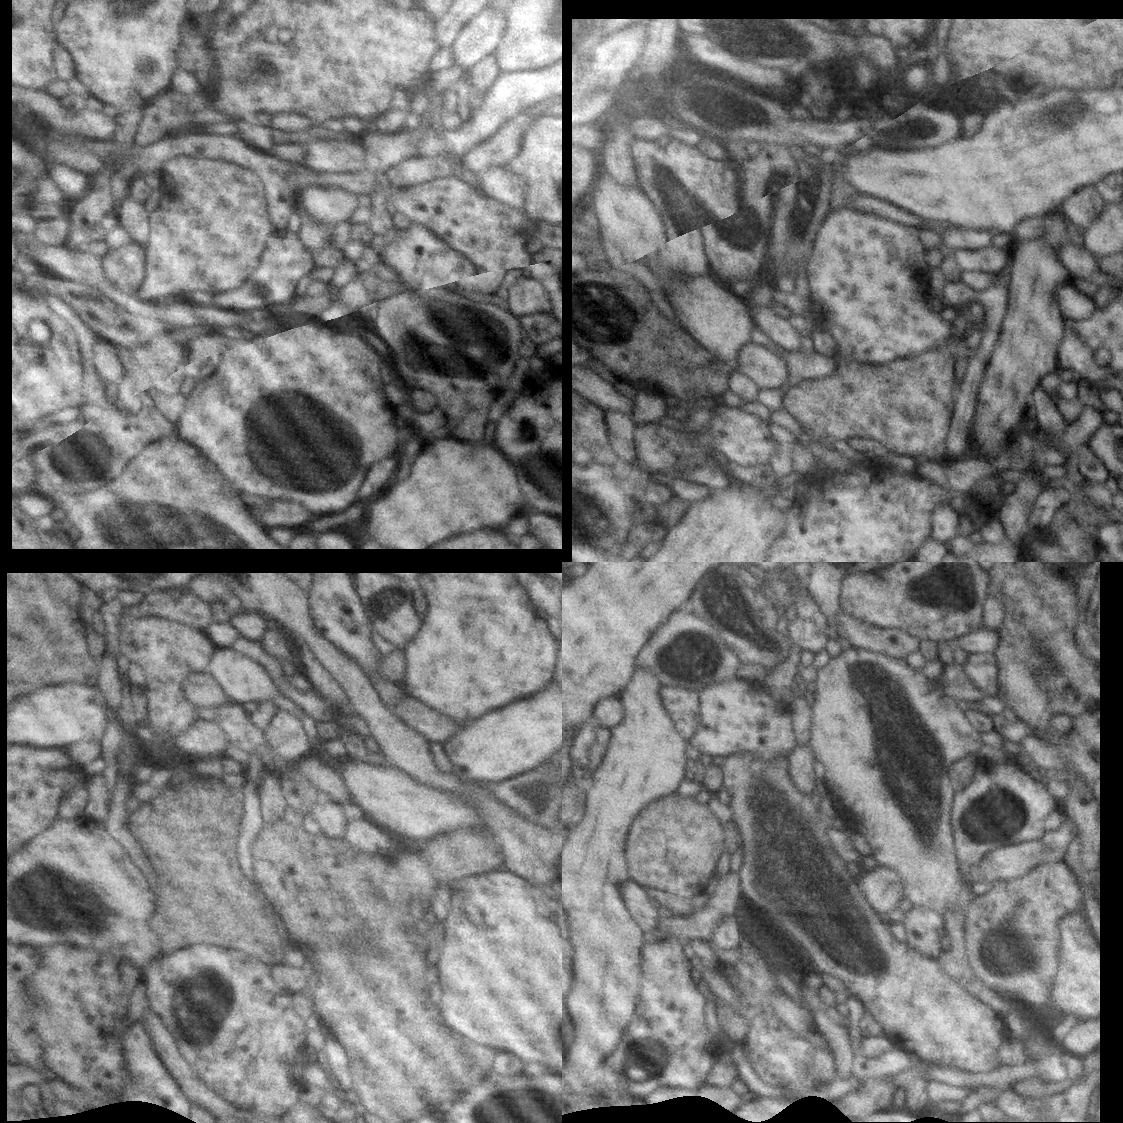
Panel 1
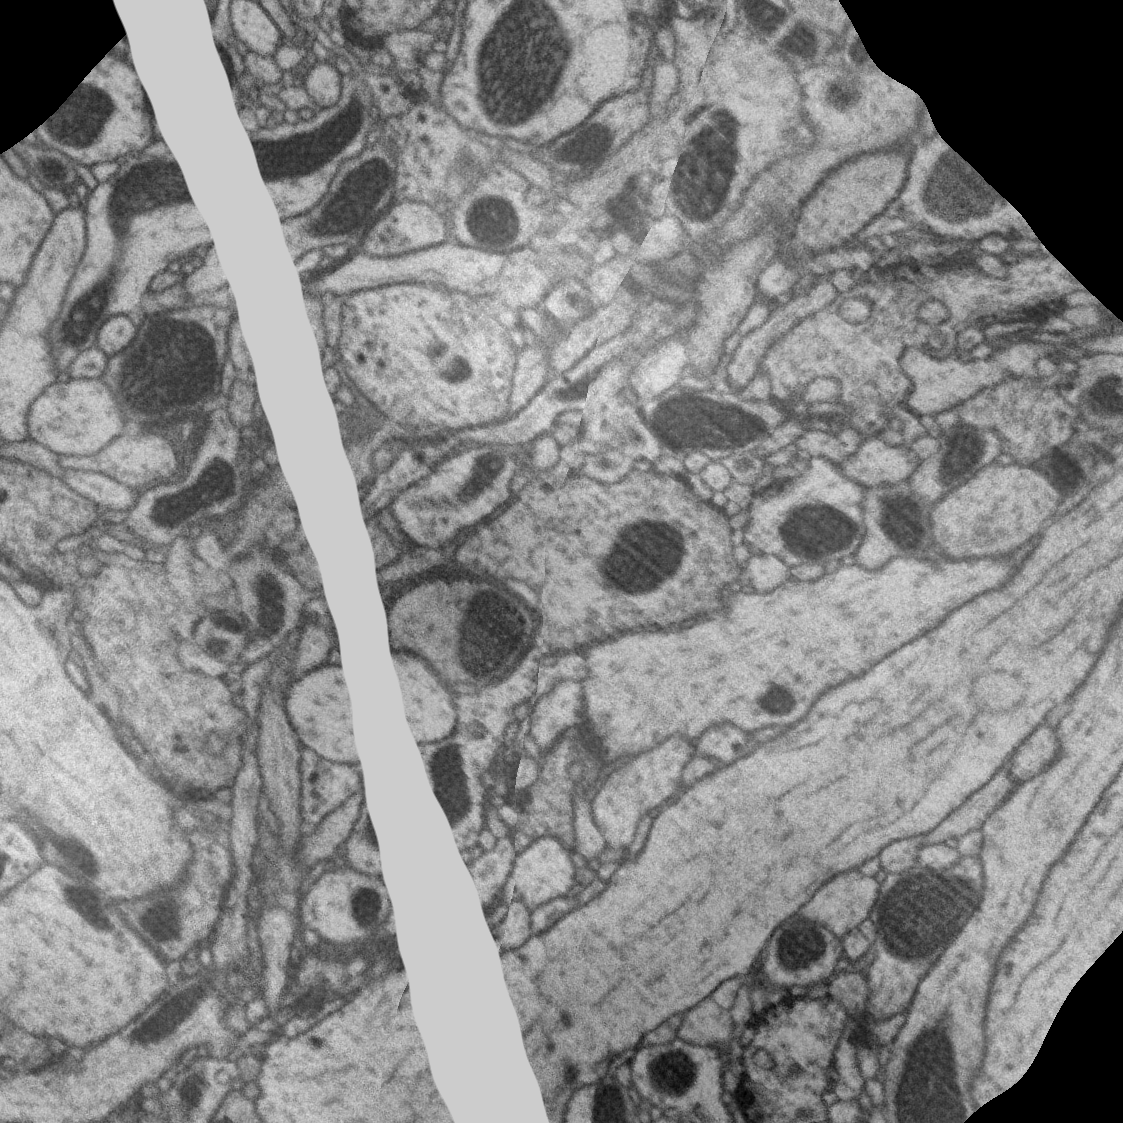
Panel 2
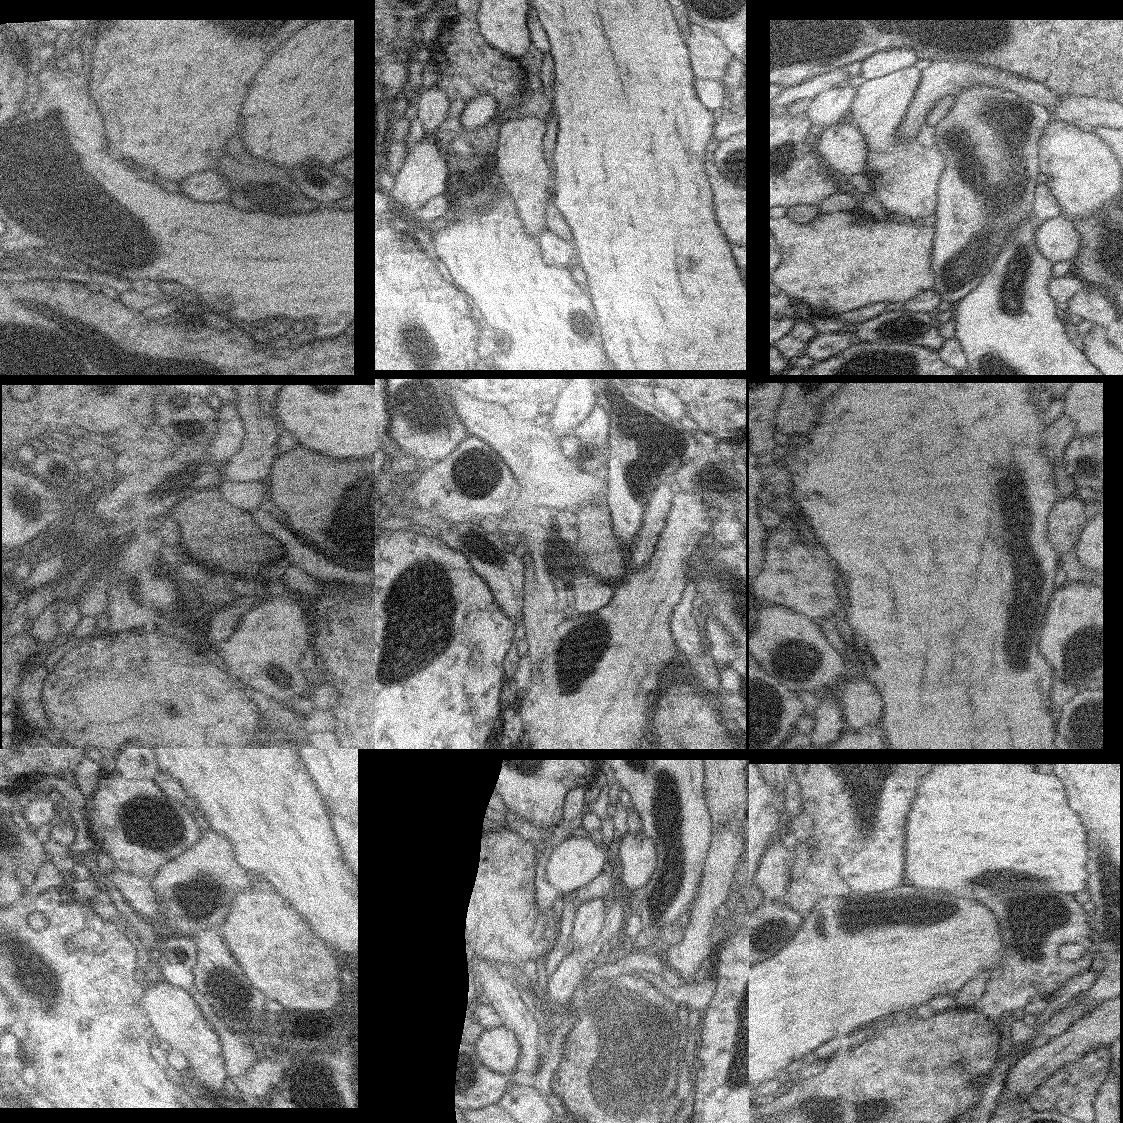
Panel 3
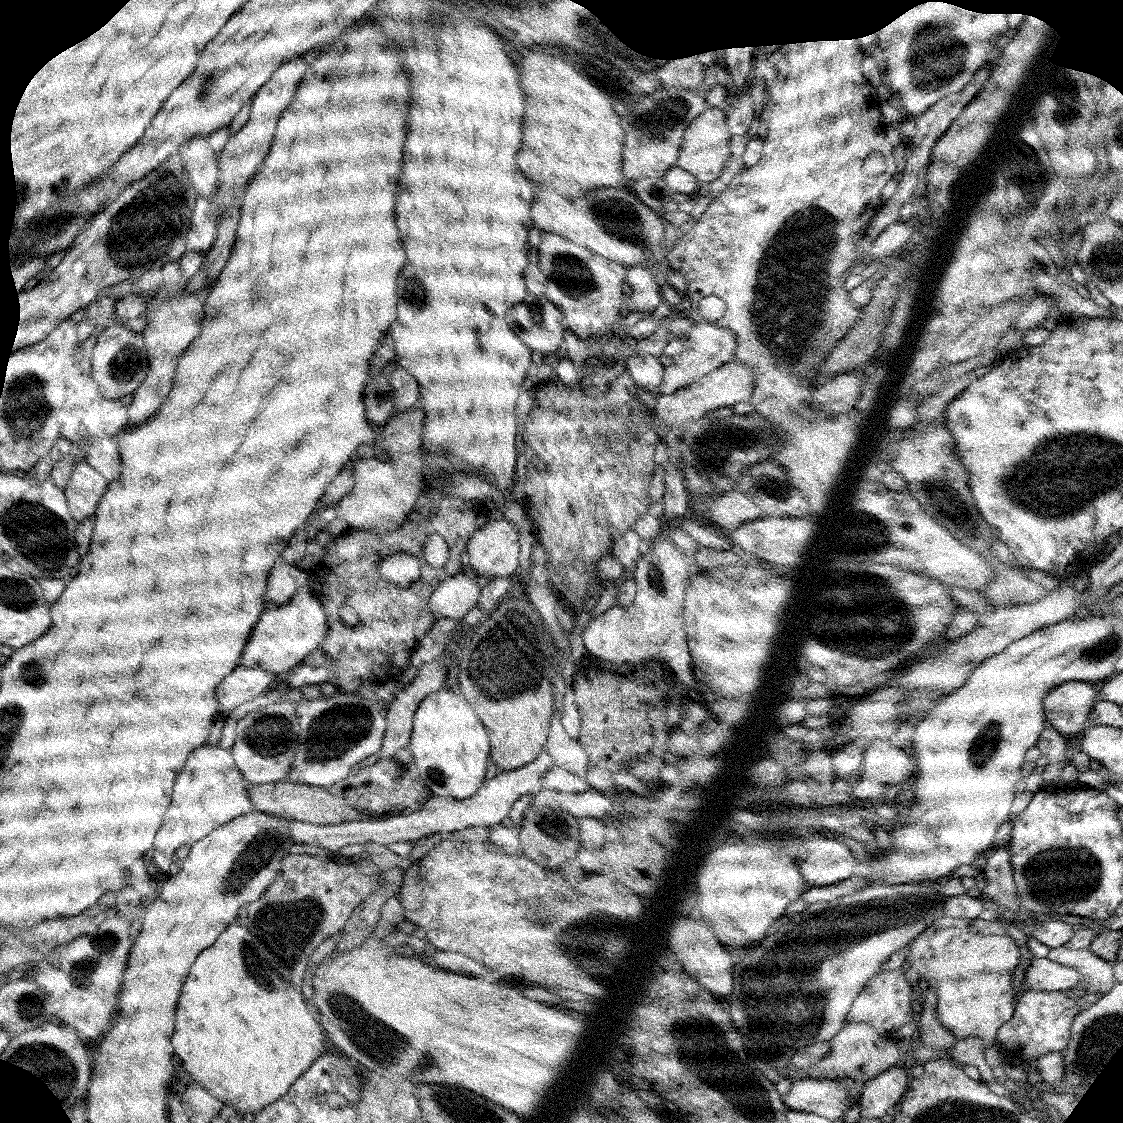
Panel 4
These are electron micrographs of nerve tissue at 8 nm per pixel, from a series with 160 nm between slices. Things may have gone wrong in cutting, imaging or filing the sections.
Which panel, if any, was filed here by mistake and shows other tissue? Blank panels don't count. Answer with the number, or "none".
1

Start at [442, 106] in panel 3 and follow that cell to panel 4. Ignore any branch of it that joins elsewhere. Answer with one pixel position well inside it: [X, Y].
[457, 595]

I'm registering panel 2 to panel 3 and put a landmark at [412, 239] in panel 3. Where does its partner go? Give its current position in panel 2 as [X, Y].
[589, 633]

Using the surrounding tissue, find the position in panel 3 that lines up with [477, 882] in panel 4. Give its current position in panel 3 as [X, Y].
[929, 1090]

